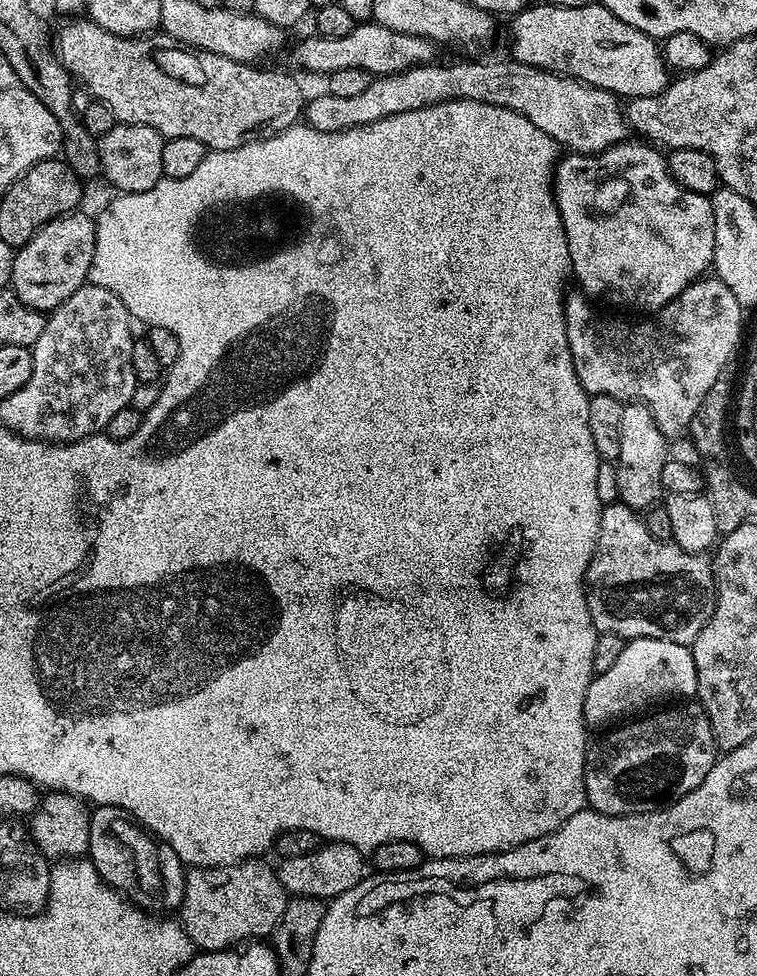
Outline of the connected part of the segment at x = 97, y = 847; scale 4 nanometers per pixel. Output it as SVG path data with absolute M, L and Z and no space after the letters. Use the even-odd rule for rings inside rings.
M96 806L91 809L90 842L86 856L106 884L111 888L123 890L129 897L134 898L139 907L145 910L179 909L182 865L178 854L174 854L168 844L156 839L121 808Z

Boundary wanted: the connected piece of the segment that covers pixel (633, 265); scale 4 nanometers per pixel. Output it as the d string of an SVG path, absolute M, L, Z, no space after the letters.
M629 138L622 144L615 144L606 150L595 152L593 156L585 156L583 154L561 155L552 181L552 191L556 194L556 209L562 218L562 226L566 234L568 253L572 263L570 272L574 280L580 283L577 284L579 291L589 298L601 296L602 299L613 300L616 304L625 304L628 308L637 308L640 314L651 314L658 311L662 306L666 306L674 298L678 298L678 294L682 294L682 290L686 290L686 286L690 286L694 281L701 279L707 273L704 271L707 268L709 271L713 267L714 210L709 197L686 190L676 181L668 169L665 153L659 147L653 146L648 142L639 144L635 139Z

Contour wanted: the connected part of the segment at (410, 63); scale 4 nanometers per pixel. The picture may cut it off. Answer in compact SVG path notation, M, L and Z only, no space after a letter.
M375 22L357 23L350 34L342 38L326 38L309 34L296 49L292 56L300 68L308 72L327 74L334 70L357 68L371 72L373 77L389 76L395 72L405 72L408 68L417 68L419 64L433 63L434 45L431 40L414 34L398 34L398 30L386 30L386 26Z

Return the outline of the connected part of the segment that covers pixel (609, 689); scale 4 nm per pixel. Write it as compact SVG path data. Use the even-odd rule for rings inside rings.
M662 638L628 640L625 643L622 654L618 654L618 659L610 665L610 670L593 675L584 699L584 722L592 730L604 727L604 729L607 729L609 726L636 714L631 714L631 712L636 712L639 708L646 707L647 704L657 703L656 705L659 705L661 702L671 701L668 700L671 696L680 696L676 698L692 698L696 696L696 671L694 670L694 658L692 657L691 647L678 642L666 642Z

